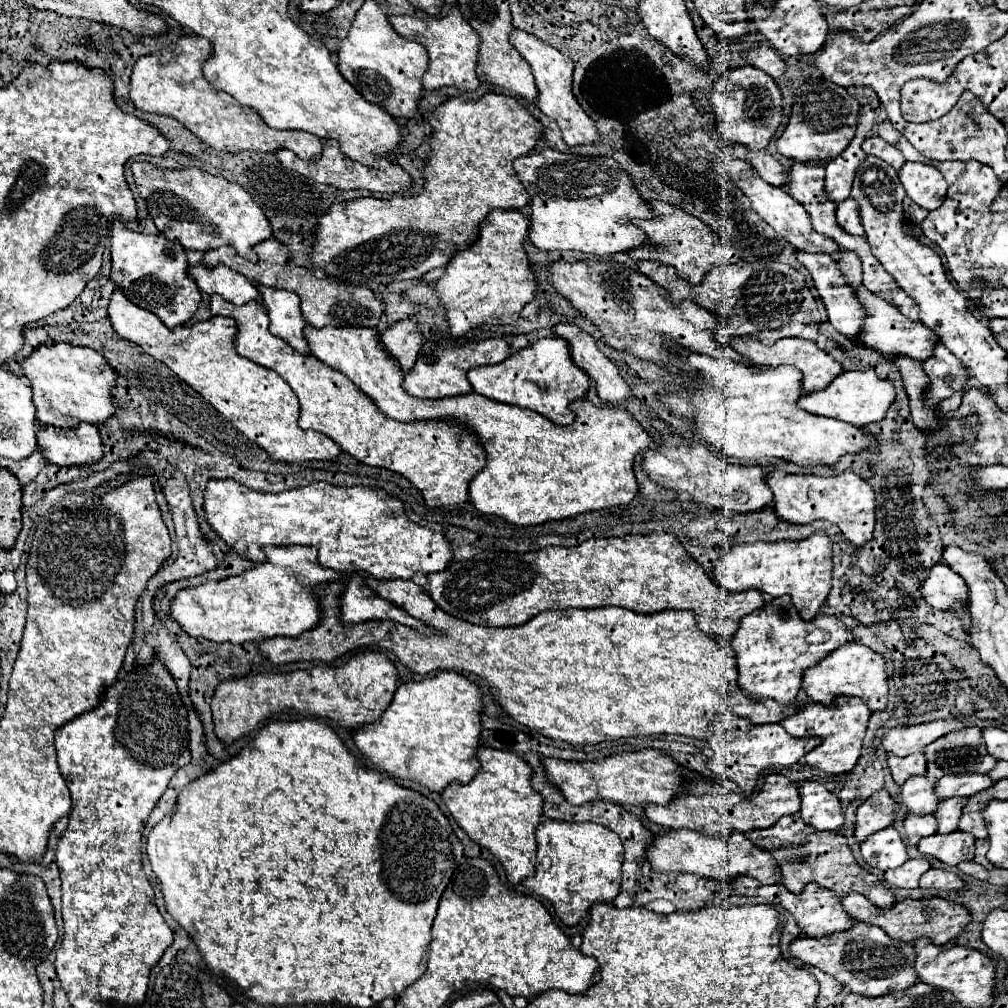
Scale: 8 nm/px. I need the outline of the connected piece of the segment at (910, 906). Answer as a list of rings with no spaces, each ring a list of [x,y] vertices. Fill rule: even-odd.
[[[850,893],[846,897],[842,897],[842,907],[844,911],[856,919],[856,921],[864,921],[876,927],[882,927],[890,937],[900,939],[900,941],[916,941],[920,937],[928,937],[932,943],[940,943],[946,945],[948,941],[952,941],[958,933],[962,933],[964,925],[970,921],[970,915],[964,907],[960,905],[952,905],[950,901],[944,901],[940,897],[926,897],[926,899],[902,899],[898,901],[894,907],[890,909],[880,909],[876,905],[872,905],[864,895],[858,893]]]

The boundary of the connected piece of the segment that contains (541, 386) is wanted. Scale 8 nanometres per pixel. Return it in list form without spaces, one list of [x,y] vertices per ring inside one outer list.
[[[542,337],[534,345],[512,353],[500,365],[474,367],[468,373],[468,381],[476,393],[500,403],[516,403],[518,407],[540,413],[556,425],[570,425],[574,421],[574,413],[568,405],[582,399],[590,387],[588,375],[574,365],[570,347],[560,337]]]

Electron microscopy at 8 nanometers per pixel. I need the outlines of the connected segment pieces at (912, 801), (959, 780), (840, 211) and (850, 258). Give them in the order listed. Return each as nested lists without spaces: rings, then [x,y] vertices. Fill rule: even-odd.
[[[922,775],[910,777],[902,785],[900,799],[902,799],[902,805],[908,809],[908,813],[916,813],[916,815],[934,813],[938,803],[938,797],[934,795],[934,783]]]
[[[950,775],[936,783],[936,795],[940,799],[948,797],[970,797],[982,789],[988,789],[994,781],[988,775]]]
[[[846,199],[842,201],[838,207],[836,207],[836,223],[850,235],[856,235],[856,237],[864,237],[864,229],[860,225],[860,215],[858,215],[858,207],[852,199]]]
[[[844,251],[844,257],[840,257],[838,267],[840,267],[840,271],[844,271],[844,277],[846,277],[848,285],[852,285],[852,289],[858,289],[862,285],[862,265],[860,265],[860,257],[856,257],[856,253]]]

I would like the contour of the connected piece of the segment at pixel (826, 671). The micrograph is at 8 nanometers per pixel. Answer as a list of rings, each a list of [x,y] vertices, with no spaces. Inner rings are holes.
[[[850,641],[848,645],[840,645],[840,649],[834,649],[828,657],[824,657],[824,661],[818,661],[812,669],[806,669],[802,677],[802,689],[812,701],[822,705],[832,705],[838,695],[854,695],[860,697],[870,711],[884,709],[888,703],[884,659],[866,645]]]

